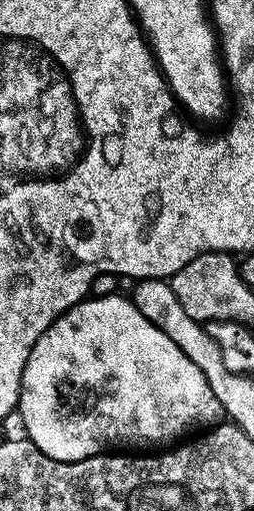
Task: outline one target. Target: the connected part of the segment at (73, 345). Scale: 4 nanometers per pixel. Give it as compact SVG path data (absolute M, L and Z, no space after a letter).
M96 297L68 310L36 343L32 359L28 359L17 412L20 417L22 413L25 436L31 443L40 447L48 459L76 463L103 456L107 451L130 451L133 445L166 447L223 424L222 404L208 385L204 371L160 327L148 323L136 311L133 300Z

